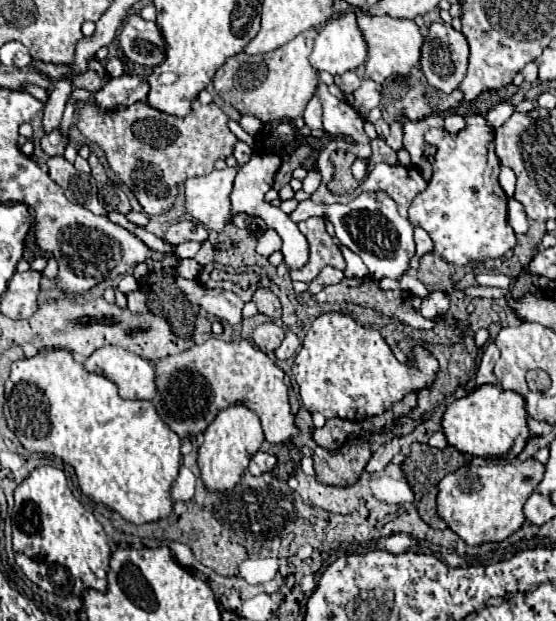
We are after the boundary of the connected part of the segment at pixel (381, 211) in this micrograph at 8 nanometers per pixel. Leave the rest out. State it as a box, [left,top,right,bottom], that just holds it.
[289,191,415,279]

